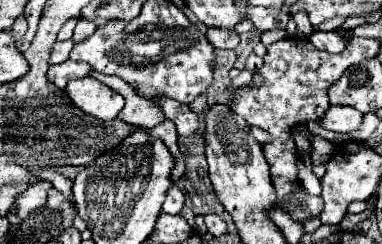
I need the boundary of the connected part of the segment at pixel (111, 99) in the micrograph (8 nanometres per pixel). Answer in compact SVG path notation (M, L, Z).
M92 76L72 80L64 88L64 92L72 100L72 104L76 104L76 108L90 116L96 116L102 122L114 120L124 106L124 98L118 92L110 90Z

